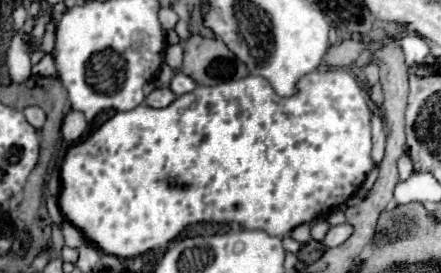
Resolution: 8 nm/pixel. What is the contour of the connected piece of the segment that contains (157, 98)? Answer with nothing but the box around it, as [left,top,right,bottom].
[146,87,176,107]

